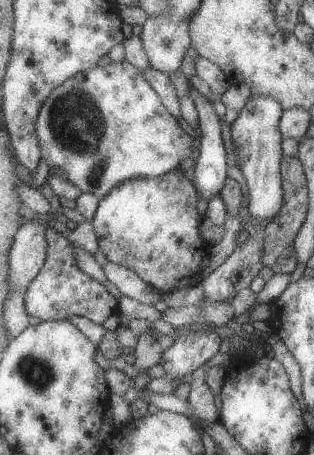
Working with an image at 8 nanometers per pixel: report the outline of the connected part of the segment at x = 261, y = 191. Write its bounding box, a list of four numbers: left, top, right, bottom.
[230,95,283,223]

